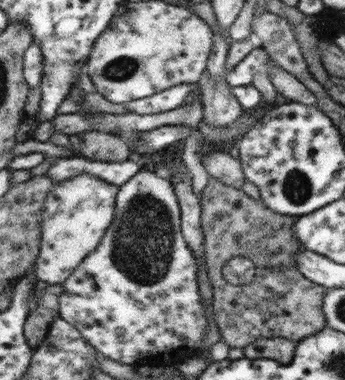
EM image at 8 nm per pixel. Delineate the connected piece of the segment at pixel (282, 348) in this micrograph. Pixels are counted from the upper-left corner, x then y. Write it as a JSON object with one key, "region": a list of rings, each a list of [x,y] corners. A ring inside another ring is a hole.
{"region":[[[283,337],[259,338],[253,344],[244,347],[244,356],[253,360],[267,358],[288,363],[295,354],[295,344],[296,342]]]}

